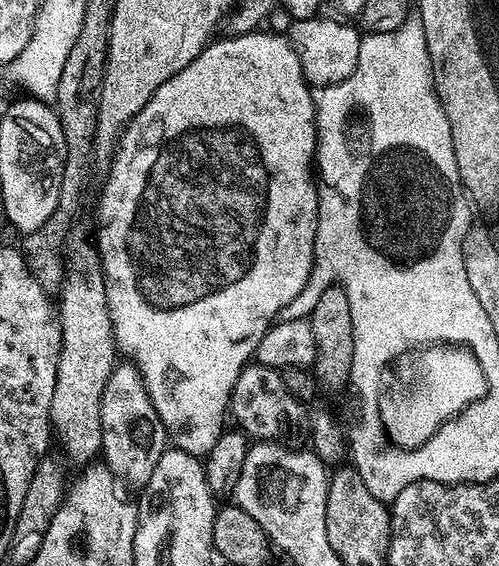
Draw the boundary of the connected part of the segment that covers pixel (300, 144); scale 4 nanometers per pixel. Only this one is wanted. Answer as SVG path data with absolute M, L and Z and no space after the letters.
M264 29L223 38L209 42L197 59L170 77L170 81L159 87L150 101L146 101L144 108L127 120L125 127L128 128L112 159L108 180L100 191L94 234L94 246L102 256L100 268L104 271L106 305L119 354L139 369L146 393L154 409L158 409L158 417L164 422L171 442L179 450L197 457L206 457L210 449L214 449L214 441L218 441L226 429L224 415L226 419L238 373L248 366L255 356L260 338L268 332L283 307L298 297L310 277L320 204L318 183L314 178L316 110L312 104L312 91L304 80L294 49L283 34L269 33Z

